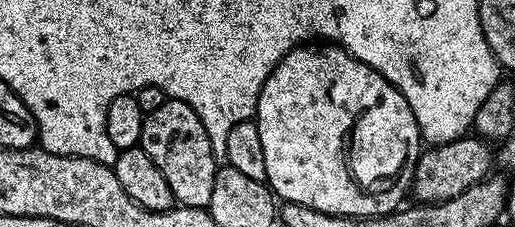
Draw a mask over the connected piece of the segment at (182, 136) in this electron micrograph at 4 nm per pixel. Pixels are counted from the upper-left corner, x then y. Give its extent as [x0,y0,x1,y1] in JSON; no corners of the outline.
[139,98,219,208]

